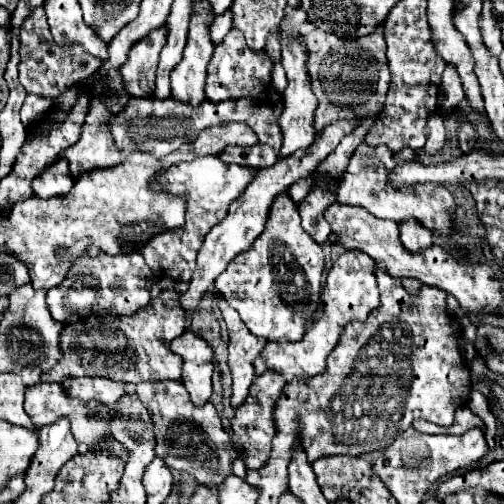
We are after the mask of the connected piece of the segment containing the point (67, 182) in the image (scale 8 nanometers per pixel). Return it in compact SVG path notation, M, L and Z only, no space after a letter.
M57 160L55 166L47 166L39 178L31 184L31 190L35 190L37 198L51 198L55 194L65 194L73 188L73 178L69 174L67 160Z

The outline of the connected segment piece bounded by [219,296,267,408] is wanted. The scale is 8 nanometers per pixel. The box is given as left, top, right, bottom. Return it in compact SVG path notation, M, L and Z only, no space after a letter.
M219 296L219 310L223 314L223 320L227 324L229 332L229 368L233 374L233 396L231 396L231 406L237 408L243 404L247 398L247 390L251 382L255 380L255 370L253 370L253 360L261 354L265 346L265 338L255 338L239 314L227 306L225 298Z

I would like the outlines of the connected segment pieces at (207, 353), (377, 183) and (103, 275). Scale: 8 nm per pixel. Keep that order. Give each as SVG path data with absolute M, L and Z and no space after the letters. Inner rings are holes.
M185 330L179 338L173 338L169 350L183 358L183 384L195 406L203 406L211 394L213 374L213 350L195 332Z
M361 142L355 148L355 154L349 160L347 174L335 182L335 198L339 204L347 206L361 206L367 212L371 212L375 218L389 218L395 222L405 222L409 218L415 218L423 222L429 230L439 230L443 236L449 234L453 228L453 212L455 212L455 200L451 192L445 186L431 186L429 184L415 184L415 186L403 186L403 190L391 190L387 186L387 174L391 174L391 166L399 166L399 162L421 162L421 154L415 150L401 150L393 152L387 150L387 146L367 146L367 142Z
M131 252L129 256L127 254L119 254L119 256L103 256L97 254L97 258L93 258L93 268L71 268L67 272L67 278L53 290L47 292L47 306L51 310L51 314L61 320L61 322L69 322L71 318L75 320L75 314L69 316L67 312L67 292L71 288L95 288L99 298L107 298L107 300L101 300L101 312L109 310L109 308L115 308L117 314L133 314L135 310L147 306L147 302L151 300L151 286L153 286L153 272L151 268L145 264L141 252ZM99 278L101 278L101 290L103 294L99 294Z

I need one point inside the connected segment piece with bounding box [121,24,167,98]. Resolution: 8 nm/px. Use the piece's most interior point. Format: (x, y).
(138, 72)

